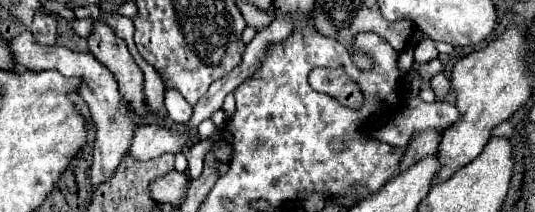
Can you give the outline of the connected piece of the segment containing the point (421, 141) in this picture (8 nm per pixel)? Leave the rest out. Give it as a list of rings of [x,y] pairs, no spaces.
[[[428,129],[428,131],[416,133],[414,139],[410,141],[410,145],[408,145],[408,151],[406,151],[404,161],[400,163],[400,171],[406,171],[406,169],[410,169],[414,163],[422,161],[424,157],[434,155],[434,153],[438,151],[440,135],[442,135],[440,129]]]

